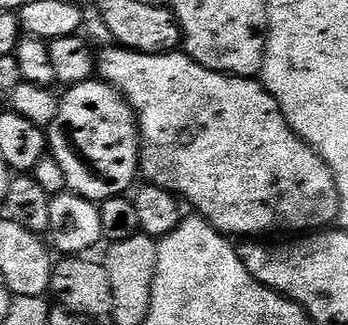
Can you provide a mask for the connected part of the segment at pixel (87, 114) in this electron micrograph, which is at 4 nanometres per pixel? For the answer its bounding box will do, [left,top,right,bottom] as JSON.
[48,78,142,205]

